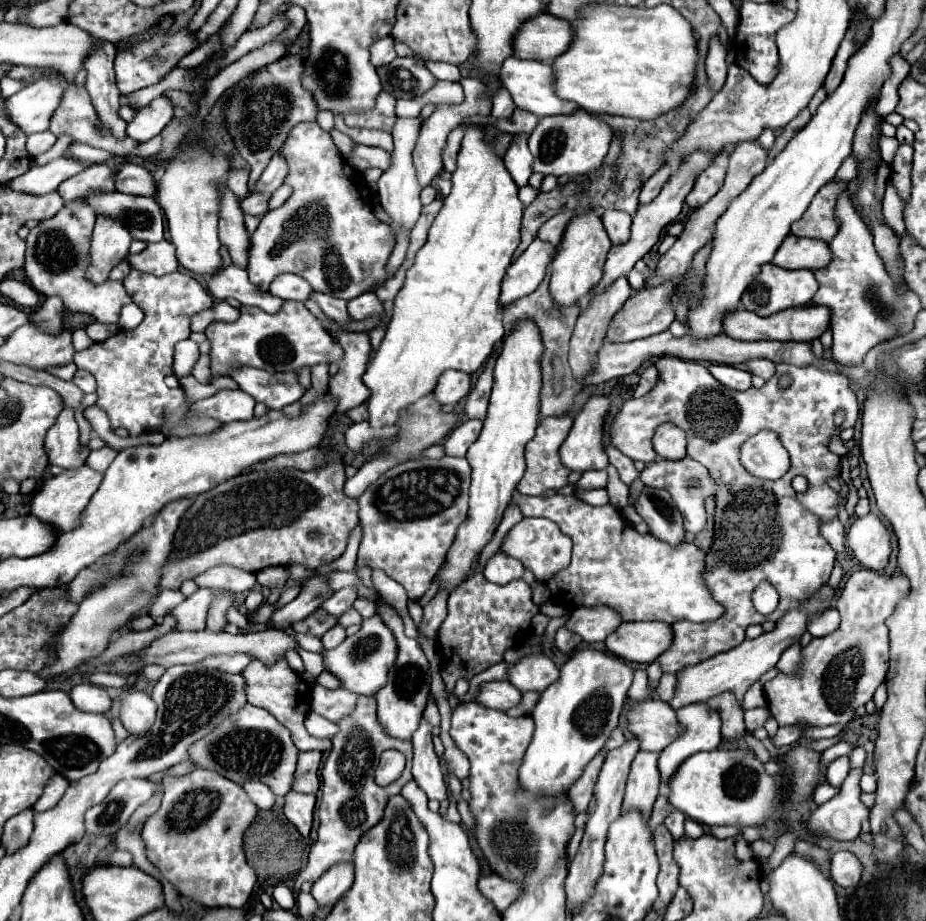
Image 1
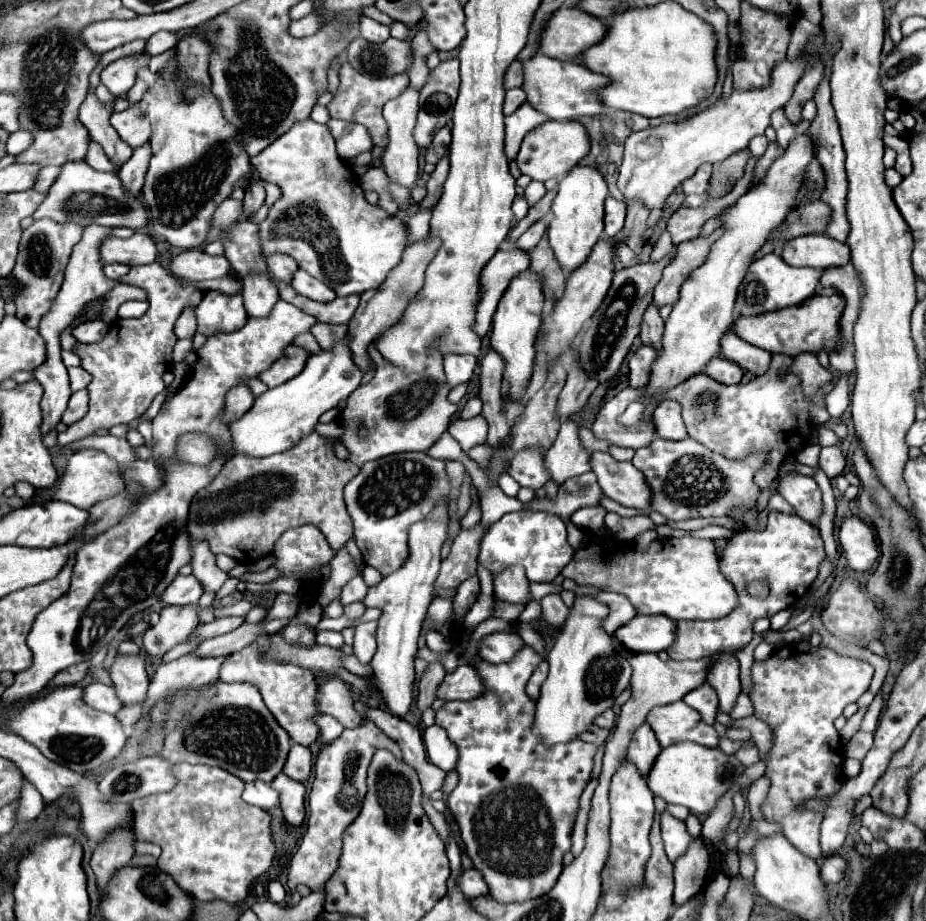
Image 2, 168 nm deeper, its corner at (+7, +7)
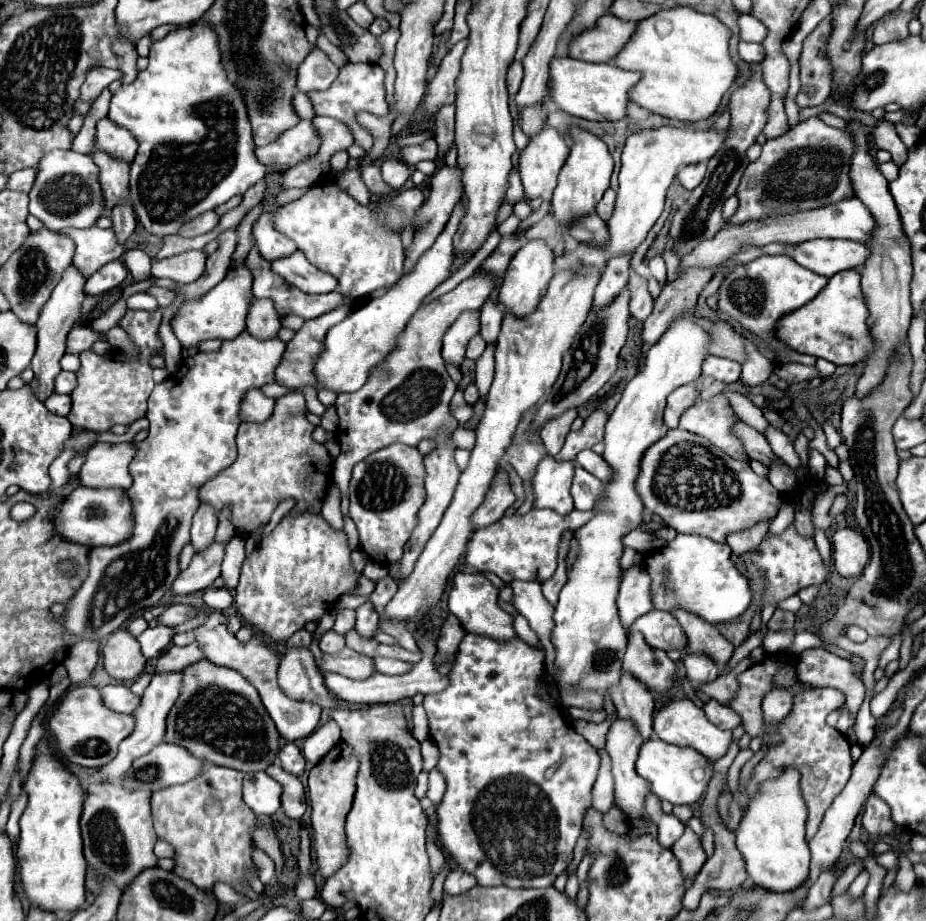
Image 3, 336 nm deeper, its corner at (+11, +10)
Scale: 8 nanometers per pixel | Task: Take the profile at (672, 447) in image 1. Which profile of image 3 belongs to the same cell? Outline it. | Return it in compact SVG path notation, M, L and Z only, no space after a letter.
M684 384L680 388L676 388L670 396L668 396L668 404L666 404L666 412L664 412L664 422L668 428L678 428L678 420L682 416L682 412L686 412L696 400L696 388L692 384Z

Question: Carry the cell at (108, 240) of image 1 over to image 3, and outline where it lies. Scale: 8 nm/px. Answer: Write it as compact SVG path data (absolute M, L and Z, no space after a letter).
M70 266L62 280L58 282L58 286L54 288L50 300L44 304L42 308L42 314L40 314L40 320L36 322L36 328L38 328L38 348L36 348L36 354L32 358L32 370L34 370L34 378L32 382L28 384L30 390L34 392L34 396L38 400L46 400L52 392L54 392L54 376L58 376L60 372L60 358L64 356L64 350L66 350L66 334L70 332L70 328L74 328L76 324L76 318L80 314L80 306L84 302L84 278L80 276L80 272L76 272L74 266Z

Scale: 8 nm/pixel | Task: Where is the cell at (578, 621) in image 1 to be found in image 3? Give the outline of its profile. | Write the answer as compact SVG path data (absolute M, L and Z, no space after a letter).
M634 566L634 568L626 570L626 576L622 578L618 600L616 600L624 628L630 628L630 624L636 618L654 610L650 584L652 584L652 580L642 566Z

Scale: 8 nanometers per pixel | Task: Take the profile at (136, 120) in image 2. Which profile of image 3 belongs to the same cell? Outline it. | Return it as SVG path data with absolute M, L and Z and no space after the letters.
M102 118L96 128L94 150L106 152L116 160L132 164L136 156L136 140L132 140L132 134L126 128L116 128L116 124L112 124L108 118Z

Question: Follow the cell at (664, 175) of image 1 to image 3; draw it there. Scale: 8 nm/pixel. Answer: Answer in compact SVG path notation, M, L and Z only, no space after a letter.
M630 254L622 258L614 258L608 262L606 270L602 272L602 278L594 292L594 308L604 308L610 304L610 300L616 298L616 292L622 292L622 288L628 282L628 268L630 268Z

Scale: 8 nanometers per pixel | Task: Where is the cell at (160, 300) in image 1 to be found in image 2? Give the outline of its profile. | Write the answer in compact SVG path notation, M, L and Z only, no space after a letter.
M160 263L132 267L128 275L120 277L120 283L130 283L134 287L144 289L148 293L150 307L138 319L116 319L110 325L110 331L104 335L104 339L100 339L96 343L80 343L78 341L74 345L74 353L82 359L82 367L92 375L92 381L88 385L90 411L88 411L88 415L84 419L80 419L80 423L74 423L64 433L58 433L58 443L62 447L68 445L68 443L74 443L74 441L80 441L80 439L88 437L96 429L106 429L108 431L114 425L130 423L132 419L140 417L148 409L152 399L166 389L164 381L162 381L162 375L166 373L166 363L172 361L172 349L174 349L174 343L176 343L176 335L172 331L174 323L180 317L180 313L184 311L184 307L196 307L202 301L202 291L198 287L192 287L192 285L184 283L172 271L164 269Z

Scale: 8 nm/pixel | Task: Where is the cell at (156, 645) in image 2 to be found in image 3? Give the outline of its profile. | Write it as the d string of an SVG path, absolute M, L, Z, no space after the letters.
M154 626L154 628L148 628L144 630L140 636L138 636L138 642L142 644L142 654L152 660L156 656L160 656L168 644L172 642L172 636L174 636L174 630L168 628L168 626Z

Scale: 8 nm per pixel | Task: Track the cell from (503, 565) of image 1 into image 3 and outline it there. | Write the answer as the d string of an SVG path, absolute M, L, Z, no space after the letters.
M514 580L514 582L510 582L510 588L514 590L516 610L530 622L532 630L540 636L540 640L544 644L544 652L546 652L546 670L553 680L556 680L554 663L556 648L550 640L550 634L552 634L552 628L554 628L554 620L552 620L554 606L548 604L548 600L544 598L544 594L540 590L540 584L536 584L536 582Z

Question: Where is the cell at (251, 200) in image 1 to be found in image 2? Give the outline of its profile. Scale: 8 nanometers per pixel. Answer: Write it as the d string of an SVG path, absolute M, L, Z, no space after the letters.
M232 197L224 199L224 201L220 203L220 207L216 209L216 215L214 215L214 219L212 219L212 227L218 227L218 229L230 227L232 223L238 221L238 217L242 215L242 211L244 211L242 201L232 199Z

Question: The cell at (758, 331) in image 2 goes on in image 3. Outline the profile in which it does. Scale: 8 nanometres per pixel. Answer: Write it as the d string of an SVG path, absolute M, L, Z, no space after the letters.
M856 270L838 272L808 306L780 318L778 338L796 352L824 358L836 366L854 366L868 360L868 352L874 348L874 338L868 330L866 318L868 306L860 288L860 274Z

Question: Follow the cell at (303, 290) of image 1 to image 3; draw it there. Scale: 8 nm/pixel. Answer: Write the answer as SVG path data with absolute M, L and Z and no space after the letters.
M264 212L254 224L254 240L258 252L266 260L276 260L280 256L290 256L296 250L296 244L282 232L278 232L272 224L272 212Z

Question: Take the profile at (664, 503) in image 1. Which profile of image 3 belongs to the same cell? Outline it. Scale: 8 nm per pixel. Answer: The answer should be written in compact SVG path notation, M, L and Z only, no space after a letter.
M584 450L584 452L580 452L578 456L576 456L576 462L584 468L584 470L588 470L590 474L594 474L598 480L608 480L608 466L604 464L604 458L602 456L598 456L598 454L594 454L592 450Z

